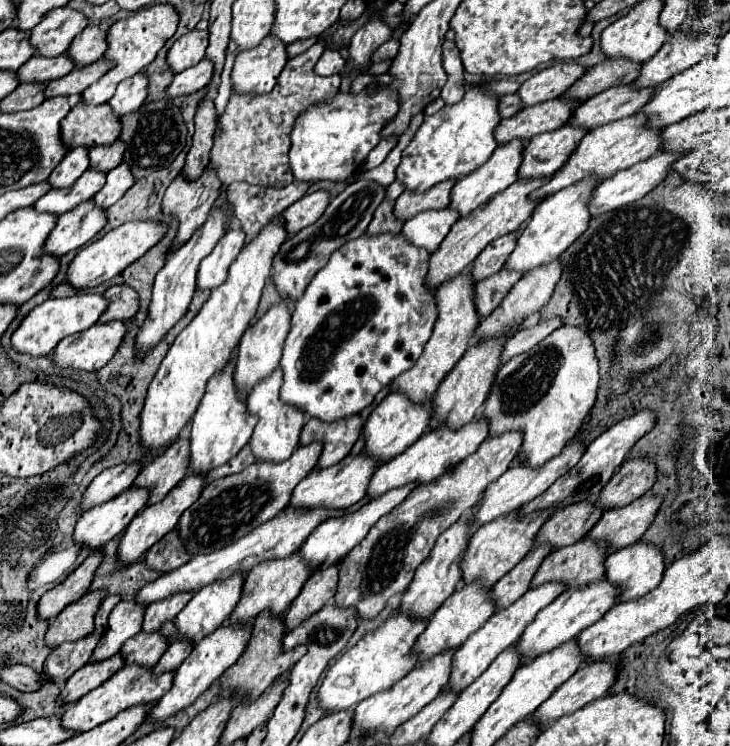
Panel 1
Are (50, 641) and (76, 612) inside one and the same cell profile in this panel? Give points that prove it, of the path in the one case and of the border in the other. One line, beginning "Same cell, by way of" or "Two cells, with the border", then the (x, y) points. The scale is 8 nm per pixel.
Same cell, by way of (66, 625)

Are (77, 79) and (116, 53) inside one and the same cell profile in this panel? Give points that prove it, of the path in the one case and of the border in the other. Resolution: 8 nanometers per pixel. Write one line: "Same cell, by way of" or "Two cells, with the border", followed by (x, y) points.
Two cells, with the border (78, 98), (87, 87), (99, 81), (112, 67), (112, 64), (103, 58)

